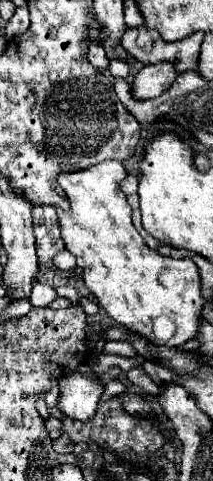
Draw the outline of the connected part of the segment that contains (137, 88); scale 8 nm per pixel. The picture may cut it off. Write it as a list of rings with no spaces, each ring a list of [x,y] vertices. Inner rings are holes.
[[[162,61],[162,63],[154,63],[154,65],[146,65],[132,83],[132,93],[138,99],[154,99],[158,95],[162,95],[166,89],[170,89],[170,85],[176,81],[176,69],[174,63],[170,61]]]

